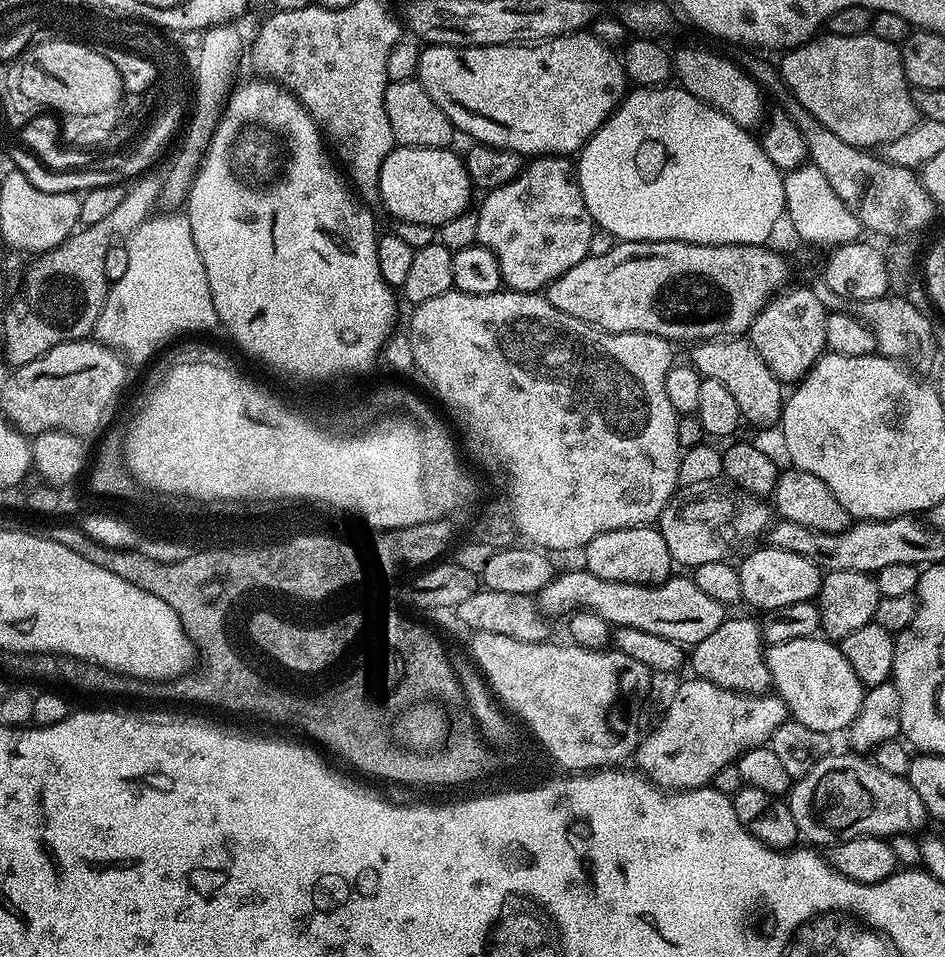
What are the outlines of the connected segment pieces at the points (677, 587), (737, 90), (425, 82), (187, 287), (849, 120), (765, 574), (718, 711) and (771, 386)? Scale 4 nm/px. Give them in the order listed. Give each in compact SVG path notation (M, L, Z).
M587 570L564 572L553 575L550 583L538 593L541 612L549 618L567 618L573 612L586 611L606 618L616 628L634 627L659 638L670 639L681 646L702 642L726 618L725 605L719 604L710 594L698 590L698 586L687 575L673 574L660 584L635 584L634 582L610 582L598 578Z
M688 44L685 48L678 49L674 52L674 76L679 87L694 94L698 99L705 100L711 108L717 108L738 126L749 130L761 127L766 116L765 93L760 85L747 72L743 72L723 51L711 52L710 49L699 48L696 44Z
M591 31L575 32L538 44L503 44L485 48L459 48L429 44L420 53L420 85L438 102L461 133L477 144L509 148L525 158L567 156L579 153L585 142L606 122L606 118L630 88L621 57Z
M168 210L163 214L165 216L149 216L128 237L128 257L124 260L124 269L117 280L115 277L111 281L108 297L102 306L102 314L98 318L94 333L95 339L101 344L114 349L129 361L132 359L136 364L146 363L159 348L166 347L175 336L184 336L187 332L208 332L220 324L218 314L214 310L214 302L210 298L210 286L206 282L206 266L202 266L198 246L194 246L194 234L190 230L187 215L180 210Z
M820 34L804 44L787 49L781 56L784 57L778 60L780 76L794 98L798 98L804 109L818 118L818 122L822 122L826 130L838 134L838 138L842 138L842 142L850 146L865 150L876 150L876 147L879 149L901 138L918 123L912 88L902 70L902 58L897 45L882 42L882 38L874 38L870 34L854 38Z
M761 546L744 561L739 561L738 567L742 578L743 603L748 603L752 608L761 608L764 614L794 602L815 601L820 591L822 570L810 562L810 558L802 558L802 554L790 554L790 550Z
M688 678L685 684L680 684L676 688L676 693L672 696L672 701L668 704L668 709L664 712L664 717L660 720L660 725L649 734L648 737L641 739L636 745L634 753L635 767L643 772L652 783L657 784L659 788L665 790L675 790L677 792L686 792L689 788L702 788L711 785L712 779L723 767L735 764L739 760L743 752L749 752L752 748L763 748L771 741L774 730L778 726L782 726L790 719L788 715L788 707L786 702L782 702L782 698L775 694L761 694L759 696L750 696L747 692L731 692L722 686L714 686L714 682L709 680L701 680L699 678Z
M721 338L718 340L702 340L691 345L690 363L697 368L701 376L718 378L726 390L738 402L740 415L745 421L757 424L760 428L779 425L780 415L784 413L786 388L782 381L762 362L762 354L754 350L751 339Z

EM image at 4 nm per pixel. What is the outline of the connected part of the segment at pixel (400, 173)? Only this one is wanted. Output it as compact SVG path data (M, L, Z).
M393 147L392 153L382 162L379 203L388 207L388 212L396 216L397 221L422 222L433 226L442 226L450 218L469 211L474 193L472 179L463 159L447 148L406 148Z

